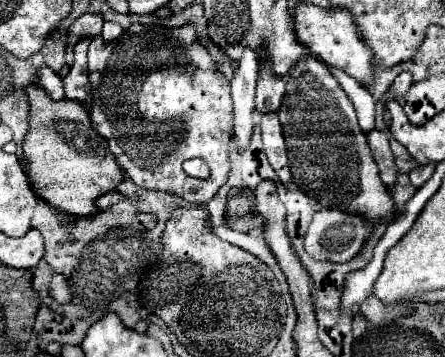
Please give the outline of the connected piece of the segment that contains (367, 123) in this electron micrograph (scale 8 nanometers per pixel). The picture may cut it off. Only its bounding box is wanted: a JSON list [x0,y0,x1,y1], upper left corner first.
[329,66,375,132]

